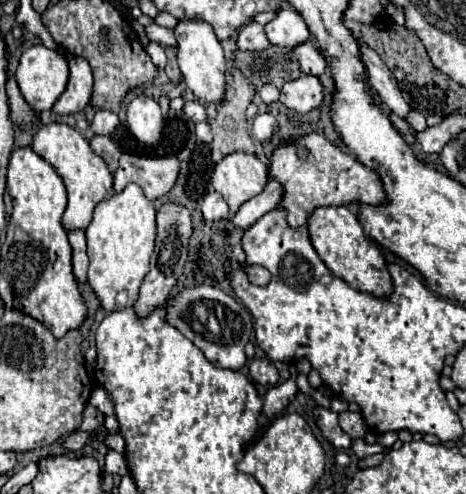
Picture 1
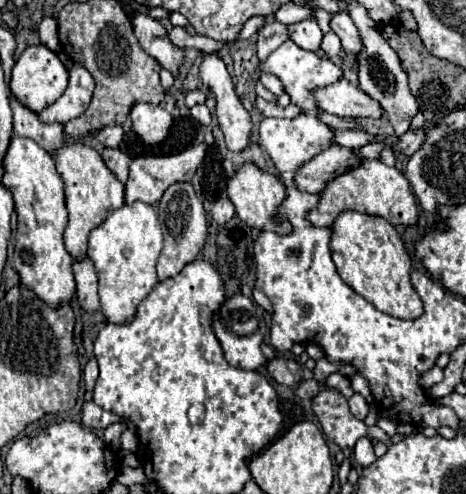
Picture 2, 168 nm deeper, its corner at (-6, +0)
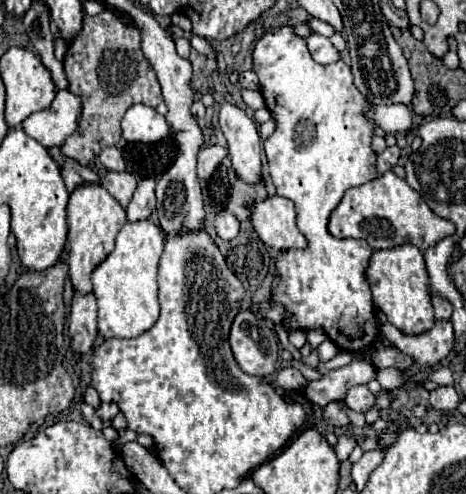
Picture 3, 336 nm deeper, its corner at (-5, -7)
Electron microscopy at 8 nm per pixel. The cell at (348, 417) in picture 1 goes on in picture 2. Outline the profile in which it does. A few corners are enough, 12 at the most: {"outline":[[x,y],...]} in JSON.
{"outline":[[362,394],[350,398],[350,412],[364,420],[368,404]]}

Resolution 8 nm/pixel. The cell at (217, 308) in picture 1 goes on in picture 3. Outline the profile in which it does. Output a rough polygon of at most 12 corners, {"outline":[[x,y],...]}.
{"outline":[[239,311],[231,351],[249,375],[271,375],[277,333],[267,319]]}

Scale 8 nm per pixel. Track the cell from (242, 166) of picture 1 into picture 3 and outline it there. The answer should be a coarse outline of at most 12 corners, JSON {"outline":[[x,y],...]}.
{"outline":[[285,197],[247,205],[259,239],[277,251],[305,247]]}

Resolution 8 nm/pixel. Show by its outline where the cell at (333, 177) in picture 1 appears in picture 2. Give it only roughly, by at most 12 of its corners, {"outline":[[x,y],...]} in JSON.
{"outline":[[380,160],[334,178],[308,214],[330,228],[346,210],[414,226],[406,176]]}

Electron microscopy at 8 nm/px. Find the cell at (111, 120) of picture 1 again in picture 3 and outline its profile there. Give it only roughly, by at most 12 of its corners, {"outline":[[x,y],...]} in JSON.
{"outline":[[105,147],[99,159],[109,171],[125,171],[117,147]]}

